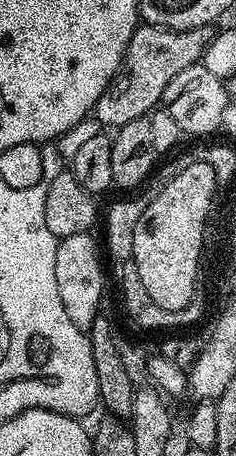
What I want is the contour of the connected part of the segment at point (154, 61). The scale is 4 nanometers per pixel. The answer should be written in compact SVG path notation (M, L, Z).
M142 23L131 34L131 42L127 42L121 68L99 98L95 118L106 129L116 130L127 122L148 117L161 104L161 95L163 90L167 90L167 82L171 82L175 74L187 70L187 66L200 61L213 34L214 29L209 26L175 30Z

